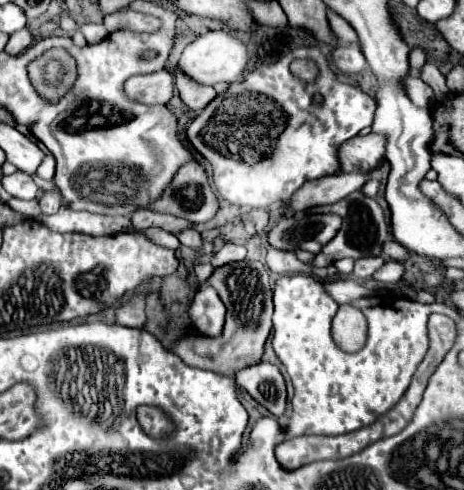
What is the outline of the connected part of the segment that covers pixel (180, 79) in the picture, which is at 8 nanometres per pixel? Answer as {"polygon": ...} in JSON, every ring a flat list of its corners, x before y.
{"polygon":[[172,64,172,72,176,76,176,88,182,96,182,102,194,110,194,112,200,112,214,96,216,96,216,90,212,86,206,86,206,84,200,84,196,80,192,80,190,76,186,76,178,64]]}

